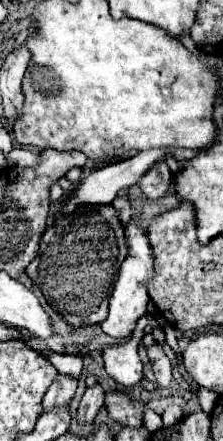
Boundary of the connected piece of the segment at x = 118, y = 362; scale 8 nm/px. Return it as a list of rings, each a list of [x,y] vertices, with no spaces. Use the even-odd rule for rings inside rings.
[[[145,313],[137,322],[129,341],[119,345],[105,345],[101,349],[105,371],[123,387],[133,387],[143,379],[143,363],[137,353],[137,347],[141,343],[147,324],[147,313]]]

